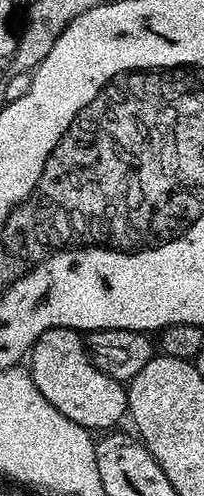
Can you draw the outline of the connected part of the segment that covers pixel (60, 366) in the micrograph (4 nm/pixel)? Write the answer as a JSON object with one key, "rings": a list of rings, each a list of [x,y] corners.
{"rings":[[[65,326],[50,328],[42,332],[40,339],[30,351],[30,373],[34,384],[62,416],[74,424],[83,426],[89,432],[108,432],[117,424],[120,417],[128,414],[128,395],[125,387],[106,376],[92,363],[91,353],[81,331]]]}

